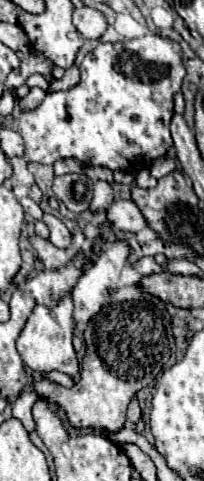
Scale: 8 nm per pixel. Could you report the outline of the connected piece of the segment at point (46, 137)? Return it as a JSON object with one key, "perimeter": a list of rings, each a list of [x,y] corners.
{"perimeter":[[[158,34],[126,42],[100,42],[80,62],[80,84],[64,92],[48,92],[34,112],[18,116],[18,130],[24,138],[24,160],[54,164],[62,158],[76,158],[86,166],[138,172],[150,168],[170,146],[170,120],[174,94],[184,80],[180,48]]]}

